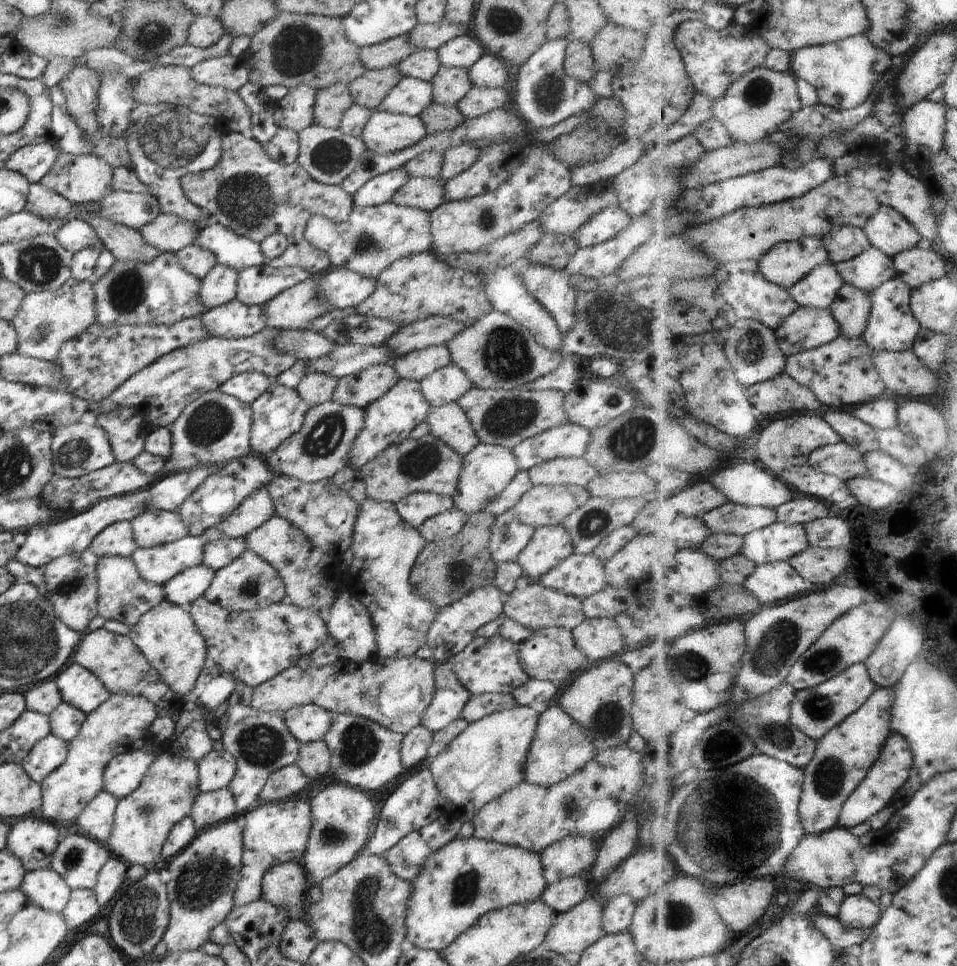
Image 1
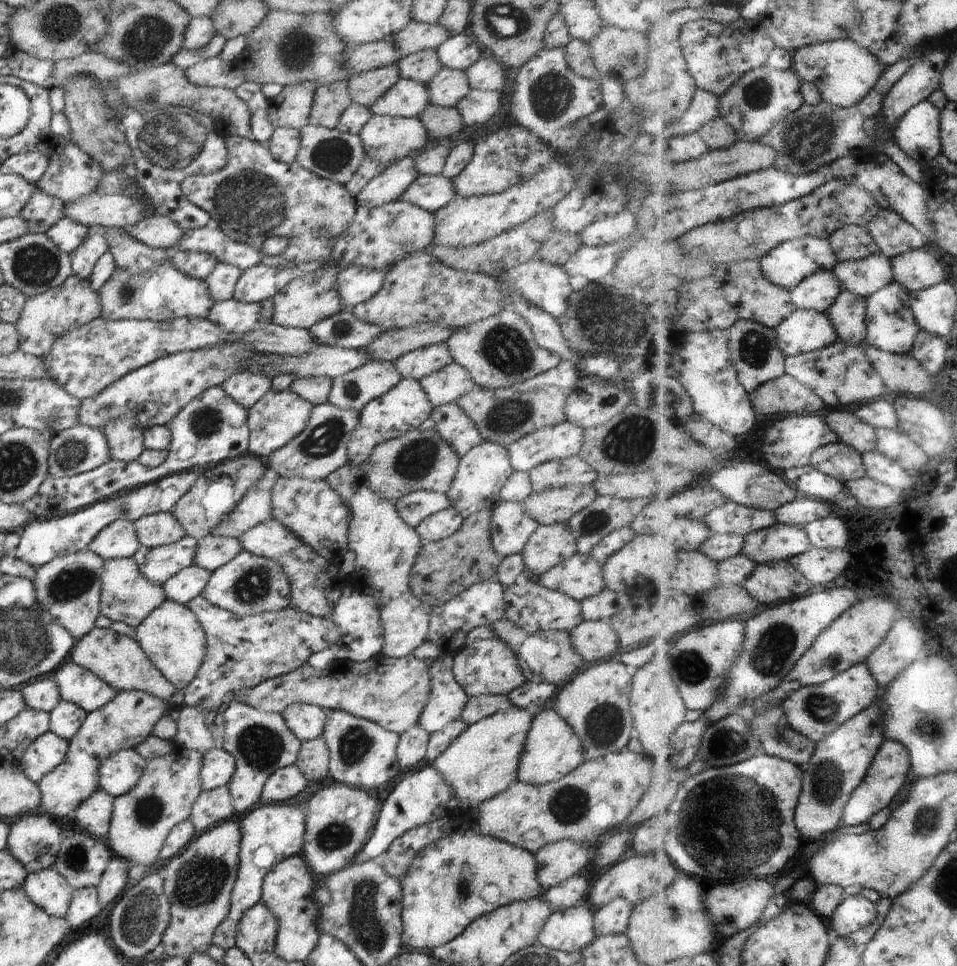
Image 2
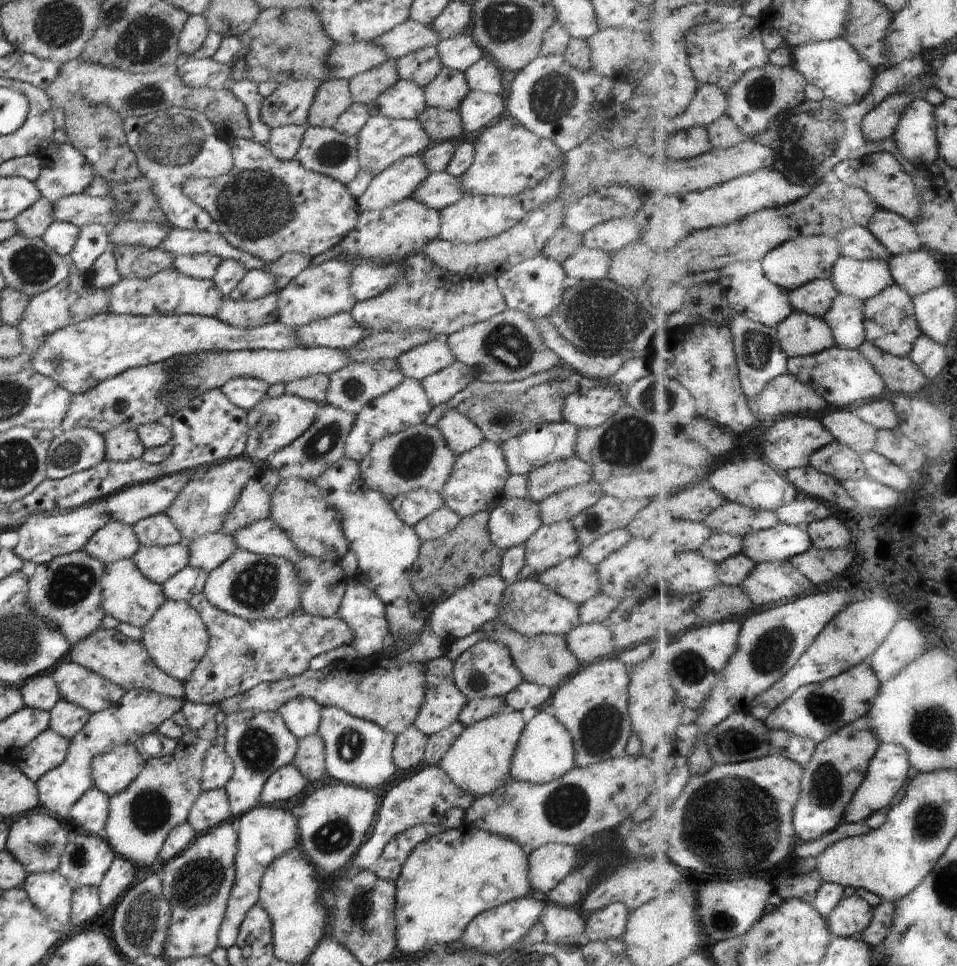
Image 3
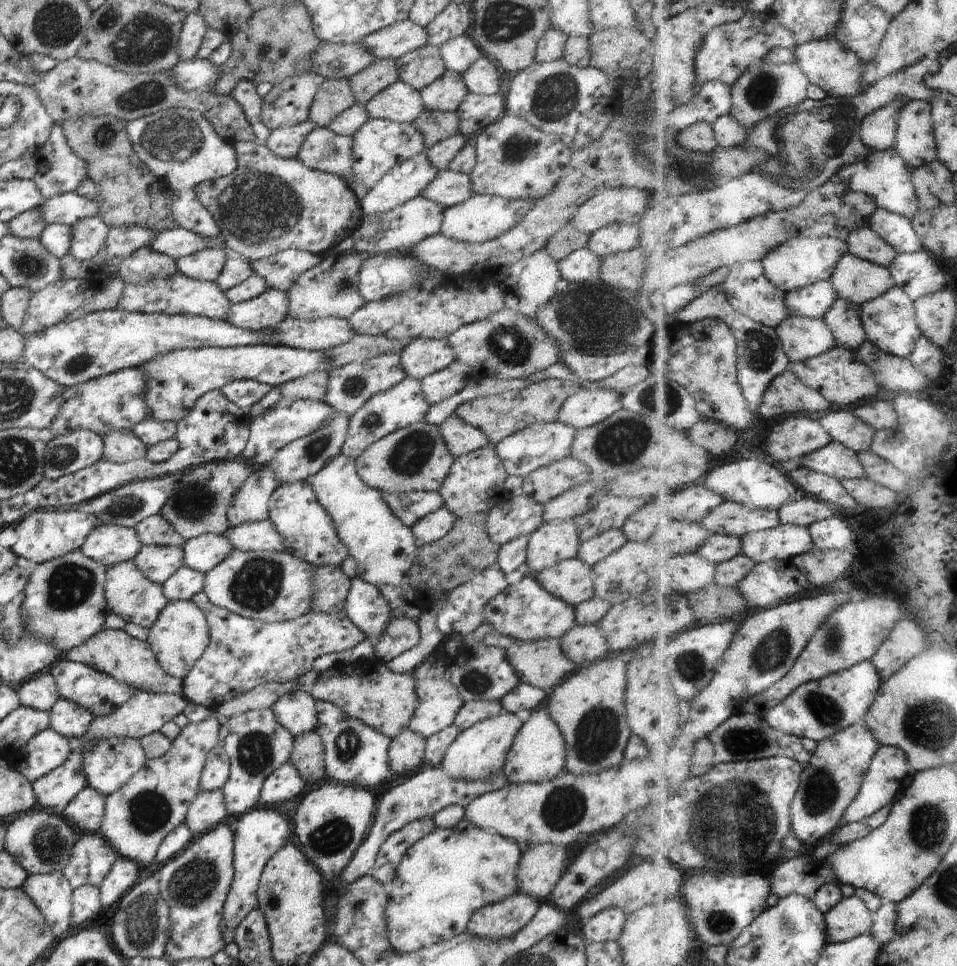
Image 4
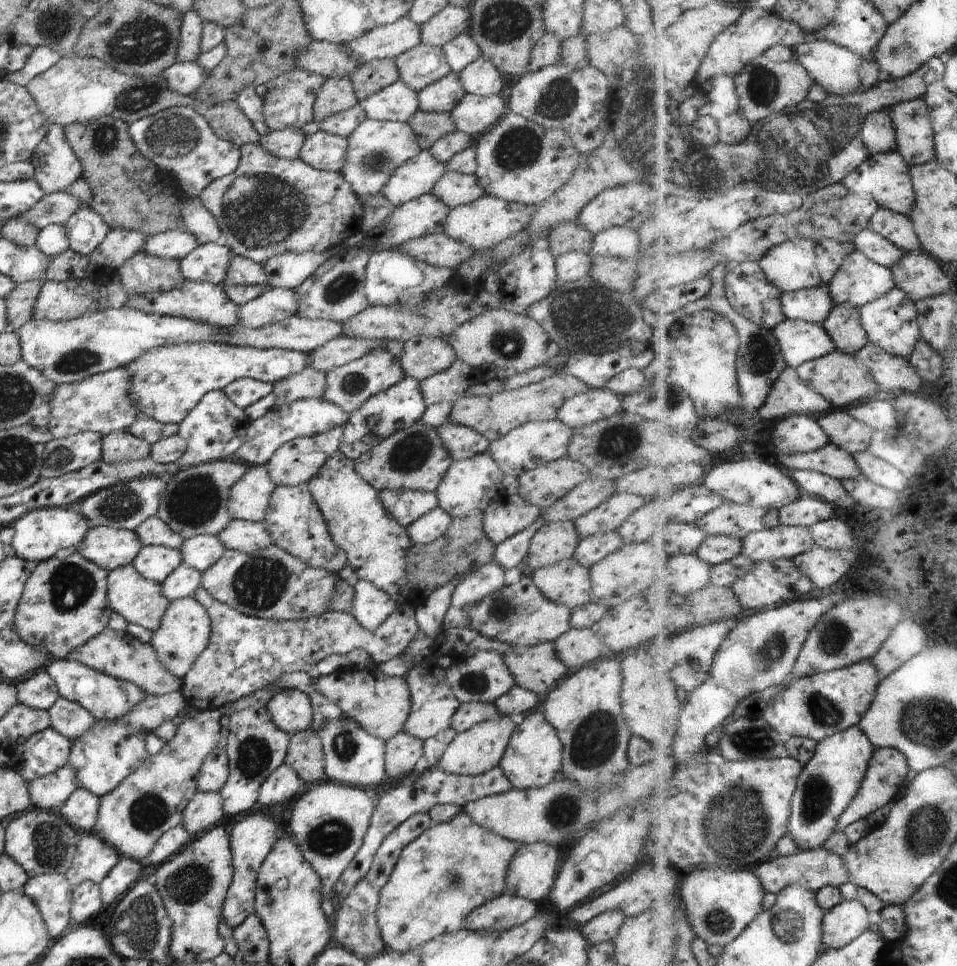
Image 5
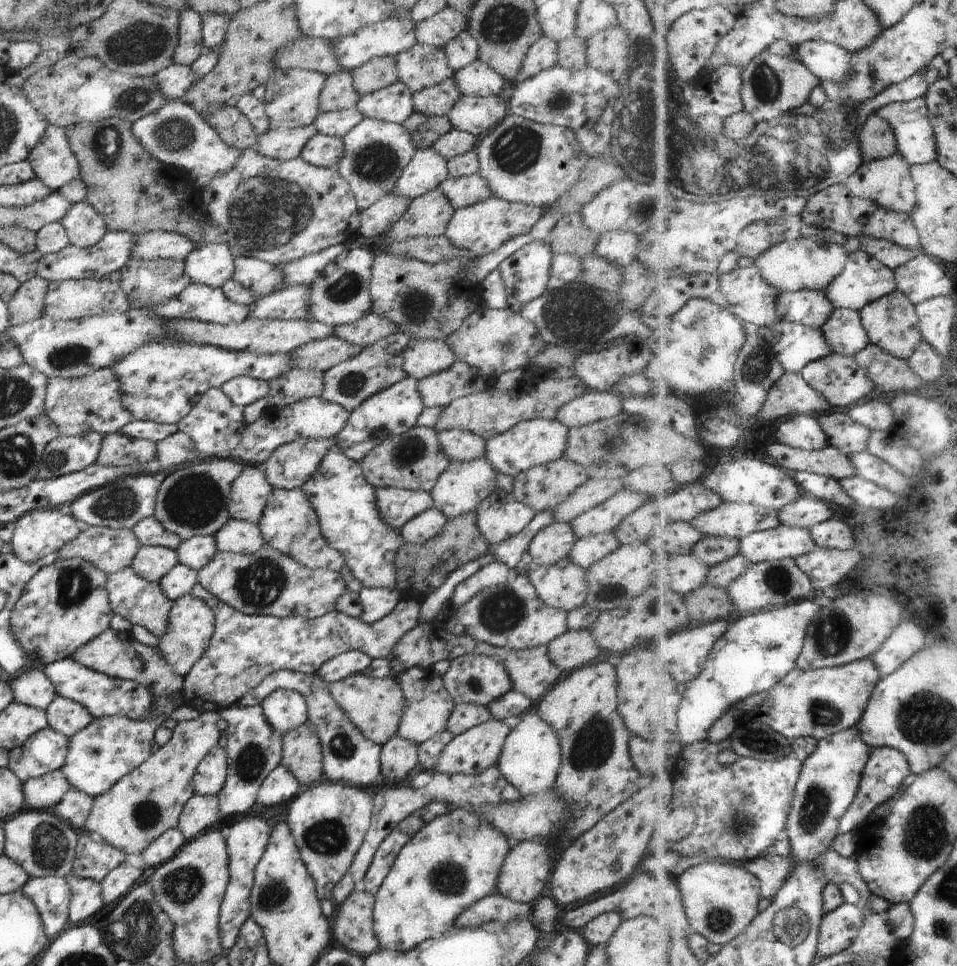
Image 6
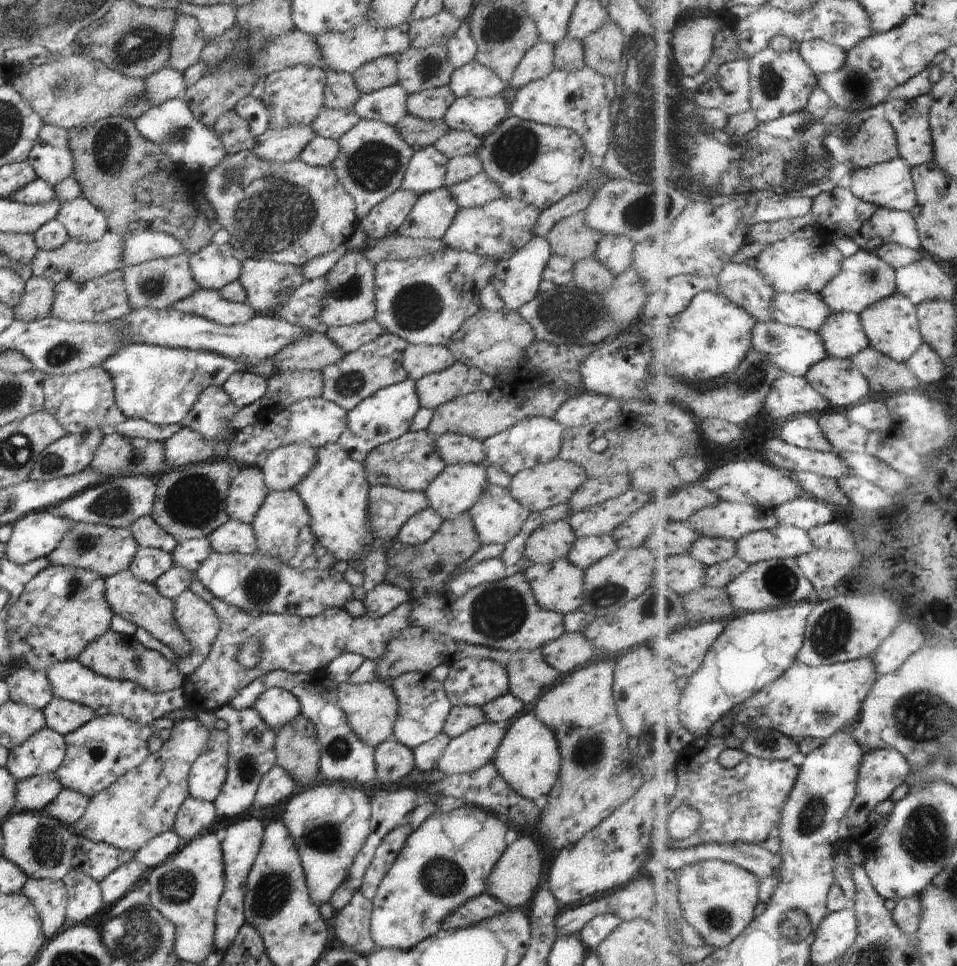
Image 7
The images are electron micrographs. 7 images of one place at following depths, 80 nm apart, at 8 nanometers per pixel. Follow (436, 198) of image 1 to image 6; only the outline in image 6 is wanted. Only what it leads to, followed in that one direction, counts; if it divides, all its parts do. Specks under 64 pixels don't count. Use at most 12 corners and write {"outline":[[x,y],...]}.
{"outline":[[478,173],[449,176],[438,186],[454,209],[493,196]]}

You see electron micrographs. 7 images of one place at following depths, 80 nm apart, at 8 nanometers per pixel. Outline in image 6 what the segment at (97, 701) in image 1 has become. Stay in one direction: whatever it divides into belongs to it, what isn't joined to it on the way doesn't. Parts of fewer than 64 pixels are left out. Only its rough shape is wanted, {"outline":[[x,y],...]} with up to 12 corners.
{"outline":[[72,658],[46,665],[57,695],[94,719],[142,721],[158,698]]}

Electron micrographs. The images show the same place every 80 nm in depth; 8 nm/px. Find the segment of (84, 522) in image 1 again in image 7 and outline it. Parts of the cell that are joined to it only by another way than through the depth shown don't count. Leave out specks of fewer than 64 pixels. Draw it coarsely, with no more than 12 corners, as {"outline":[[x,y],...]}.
{"outline":[[44,510],[16,520],[4,554],[47,557],[74,524]]}

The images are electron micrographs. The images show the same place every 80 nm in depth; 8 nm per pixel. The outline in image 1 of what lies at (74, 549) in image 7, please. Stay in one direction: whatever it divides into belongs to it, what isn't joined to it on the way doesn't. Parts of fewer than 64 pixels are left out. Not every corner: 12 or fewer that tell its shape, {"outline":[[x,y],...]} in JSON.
{"outline":[[131,521],[98,533],[97,557],[131,557],[138,548]]}

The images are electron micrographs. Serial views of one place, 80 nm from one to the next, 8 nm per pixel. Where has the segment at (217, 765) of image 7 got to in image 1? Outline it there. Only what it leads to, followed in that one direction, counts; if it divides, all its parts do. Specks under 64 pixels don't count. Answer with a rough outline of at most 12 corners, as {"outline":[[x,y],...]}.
{"outline":[[212,750],[198,762],[202,793],[228,787],[236,759]]}

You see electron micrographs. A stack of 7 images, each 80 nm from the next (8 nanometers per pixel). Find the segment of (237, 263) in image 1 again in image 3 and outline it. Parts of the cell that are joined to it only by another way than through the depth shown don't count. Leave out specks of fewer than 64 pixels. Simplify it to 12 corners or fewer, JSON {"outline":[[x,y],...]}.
{"outline":[[173,228],[159,248],[173,257],[208,253],[246,271],[272,270],[218,232]]}

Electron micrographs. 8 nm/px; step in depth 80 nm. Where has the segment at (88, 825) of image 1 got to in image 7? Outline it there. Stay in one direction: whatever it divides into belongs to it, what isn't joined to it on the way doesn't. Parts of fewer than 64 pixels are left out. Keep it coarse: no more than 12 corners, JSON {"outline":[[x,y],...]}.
{"outline":[[64,789],[43,809],[72,826],[90,799]]}

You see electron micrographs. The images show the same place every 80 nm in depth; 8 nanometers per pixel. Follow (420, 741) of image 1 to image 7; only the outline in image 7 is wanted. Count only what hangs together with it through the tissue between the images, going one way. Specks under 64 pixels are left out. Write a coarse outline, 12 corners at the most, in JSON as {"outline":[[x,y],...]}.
{"outline":[[396,740],[375,747],[376,778],[396,784],[416,768],[413,749]]}

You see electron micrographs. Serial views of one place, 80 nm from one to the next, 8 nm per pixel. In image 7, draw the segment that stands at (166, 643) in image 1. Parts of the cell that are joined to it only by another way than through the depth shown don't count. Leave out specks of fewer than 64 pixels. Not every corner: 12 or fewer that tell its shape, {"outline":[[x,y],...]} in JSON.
{"outline":[[189,588],[173,603],[173,617],[195,648],[169,655],[186,678],[206,660],[220,620]]}

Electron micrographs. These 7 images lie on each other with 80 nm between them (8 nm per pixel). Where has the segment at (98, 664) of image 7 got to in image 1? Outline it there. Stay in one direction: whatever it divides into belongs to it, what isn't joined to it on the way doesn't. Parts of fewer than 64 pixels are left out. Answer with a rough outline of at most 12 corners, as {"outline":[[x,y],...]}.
{"outline":[[83,634],[74,662],[158,717],[183,708],[128,635]]}

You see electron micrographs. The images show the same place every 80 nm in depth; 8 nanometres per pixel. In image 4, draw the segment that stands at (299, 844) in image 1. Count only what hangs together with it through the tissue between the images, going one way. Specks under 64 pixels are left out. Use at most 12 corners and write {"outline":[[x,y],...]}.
{"outline":[[262,806],[236,824],[225,945],[252,910],[268,860],[292,826]]}

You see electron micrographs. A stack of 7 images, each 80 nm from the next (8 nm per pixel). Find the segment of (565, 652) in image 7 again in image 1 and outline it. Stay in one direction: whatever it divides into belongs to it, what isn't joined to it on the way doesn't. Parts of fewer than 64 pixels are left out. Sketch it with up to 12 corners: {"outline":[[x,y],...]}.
{"outline":[[584,619],[571,630],[593,660],[616,658],[625,642],[615,620]]}

